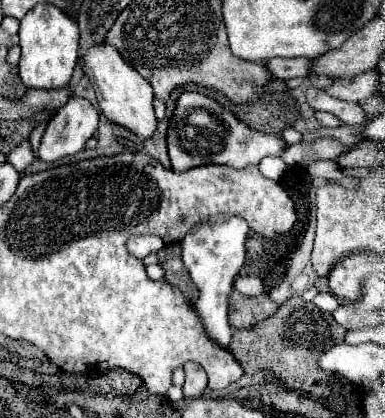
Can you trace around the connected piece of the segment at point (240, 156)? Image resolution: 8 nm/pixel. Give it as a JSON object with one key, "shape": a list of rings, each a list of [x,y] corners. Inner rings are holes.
{"shape":[[[183,92],[175,104],[175,112],[169,120],[169,128],[167,128],[167,150],[169,150],[169,160],[173,164],[173,170],[183,172],[195,166],[205,166],[205,164],[227,164],[233,168],[245,168],[249,164],[259,164],[261,158],[265,156],[279,156],[283,158],[289,166],[297,166],[297,164],[305,164],[307,160],[315,160],[315,158],[323,158],[323,160],[331,160],[337,154],[341,154],[343,150],[347,152],[349,148],[343,148],[339,142],[329,140],[329,138],[319,138],[315,140],[315,144],[309,142],[301,142],[301,144],[287,144],[283,138],[277,138],[273,134],[263,134],[259,130],[249,128],[247,124],[243,124],[241,120],[235,118],[233,112],[229,112],[223,104],[219,104],[217,100],[201,94],[201,92]],[[193,110],[207,110],[209,114],[215,114],[215,118],[225,126],[225,128],[217,128],[207,132],[207,128],[197,128],[195,124],[189,122],[189,114]]]}

